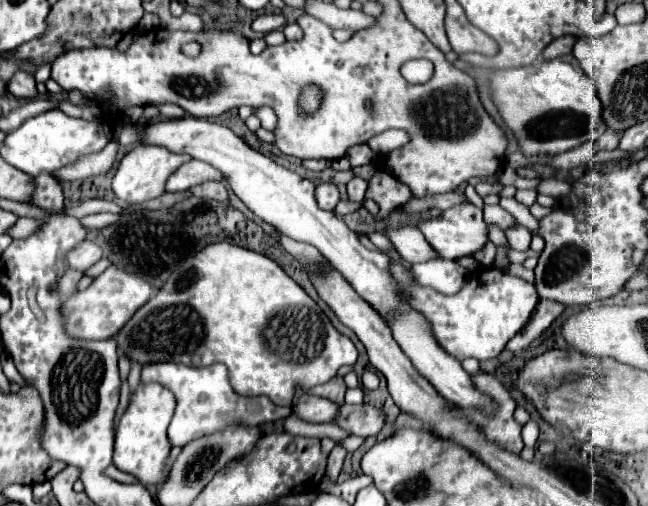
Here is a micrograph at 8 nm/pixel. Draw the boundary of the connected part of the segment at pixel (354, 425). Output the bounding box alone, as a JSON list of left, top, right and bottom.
[336,404,386,438]

